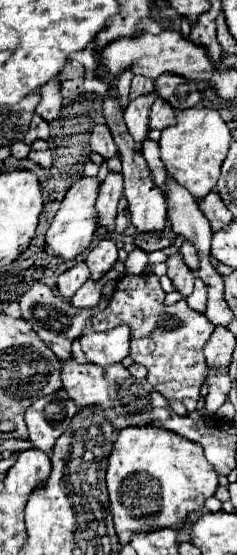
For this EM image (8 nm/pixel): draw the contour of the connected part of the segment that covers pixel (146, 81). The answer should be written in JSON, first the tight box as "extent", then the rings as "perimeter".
{"extent":[129,75,155,97],"perimeter":[[[135,75],[133,81],[131,81],[131,93],[129,93],[129,97],[139,97],[143,93],[149,93],[153,87],[155,87],[153,79],[143,77],[143,75]]]}

